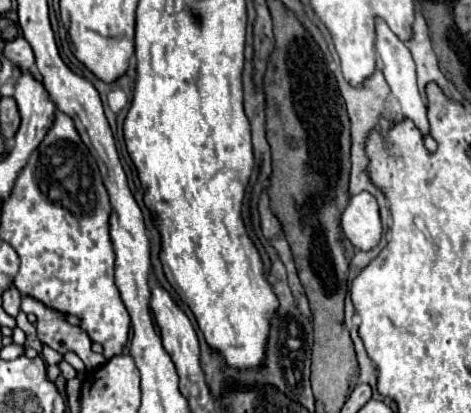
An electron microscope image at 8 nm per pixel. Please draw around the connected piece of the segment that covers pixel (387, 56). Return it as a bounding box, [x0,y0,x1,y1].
[376,17,436,151]

